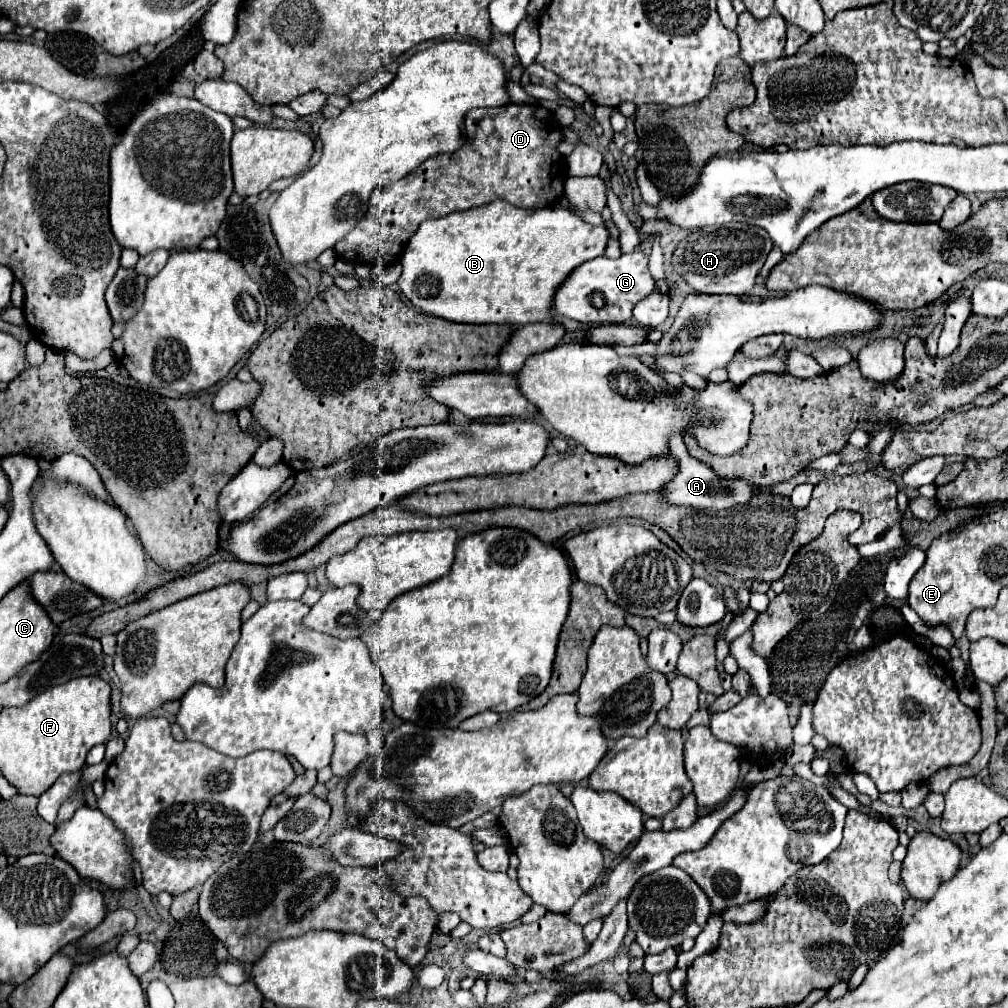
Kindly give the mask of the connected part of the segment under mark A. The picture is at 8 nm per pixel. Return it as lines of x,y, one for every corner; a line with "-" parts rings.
680,446
680,450
676,450
674,456
680,458
680,470
670,482
666,482
660,488
662,500
666,500
672,506
686,506
694,510
726,510
738,504
748,504
760,490
766,490
764,486
756,486
746,478
720,478
710,466
692,458
686,446

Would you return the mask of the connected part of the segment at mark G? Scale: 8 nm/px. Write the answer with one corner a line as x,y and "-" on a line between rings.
642,250
622,254
616,260
606,256
592,258
584,266
576,268
576,274
560,286
556,292
554,310
564,318
572,318
584,324
626,324
632,322
634,306
652,294
656,280
648,272
648,256

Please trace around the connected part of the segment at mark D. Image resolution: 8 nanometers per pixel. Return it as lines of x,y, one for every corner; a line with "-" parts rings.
540,104
470,110
464,126
466,142
456,154
436,154
402,180
374,190
368,214
356,224
356,230
334,246
338,258
350,264
392,266
400,262
406,244
424,220
442,218
498,198
528,210
556,206
564,198
566,158
558,152
564,136
552,110

